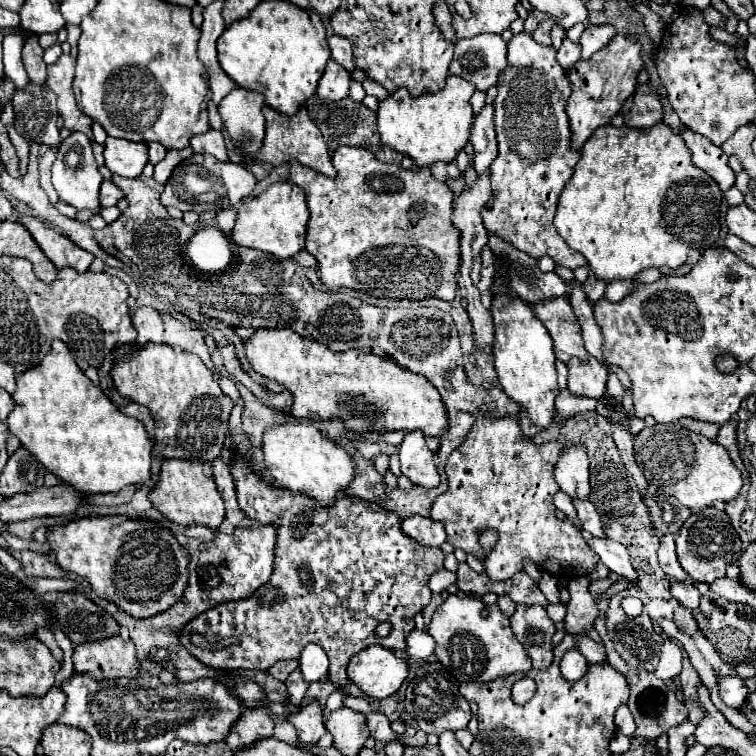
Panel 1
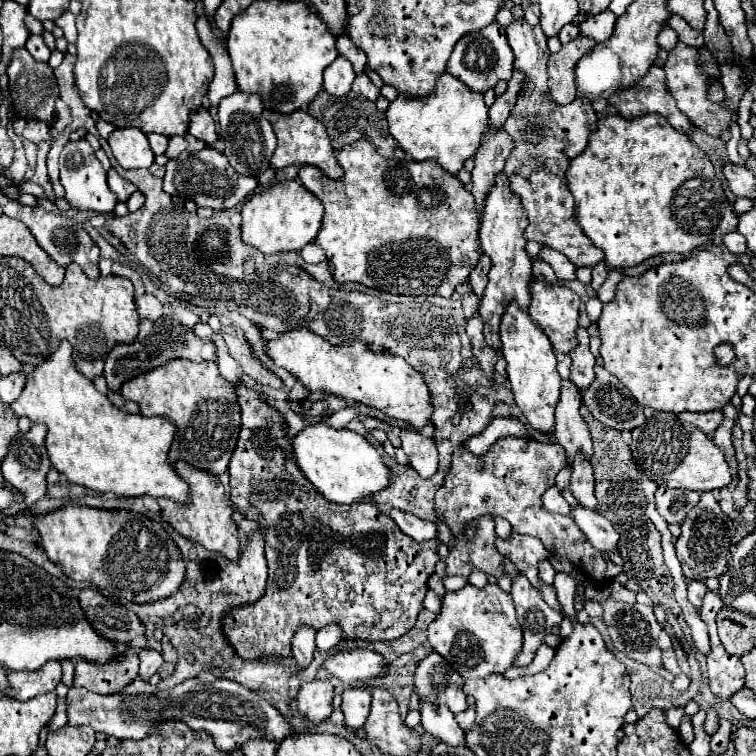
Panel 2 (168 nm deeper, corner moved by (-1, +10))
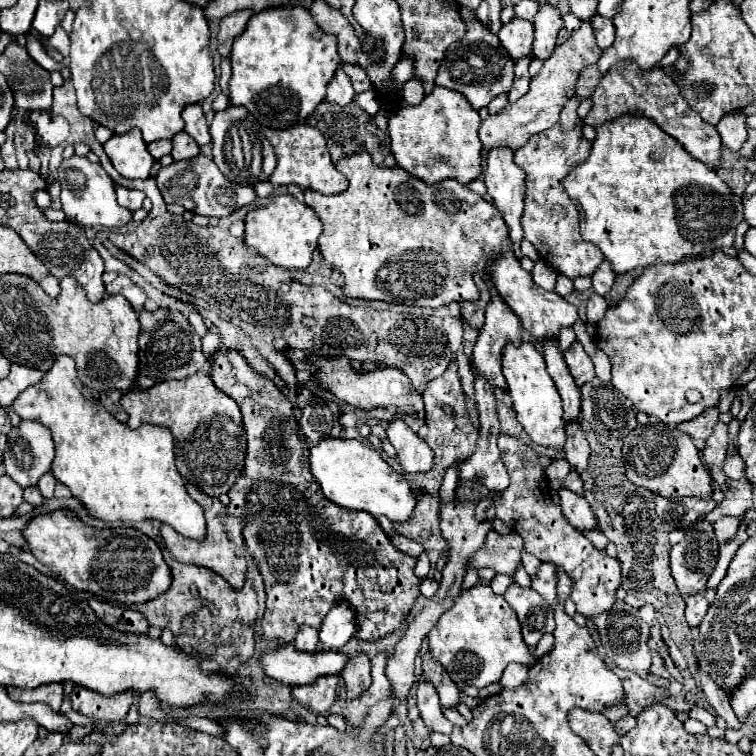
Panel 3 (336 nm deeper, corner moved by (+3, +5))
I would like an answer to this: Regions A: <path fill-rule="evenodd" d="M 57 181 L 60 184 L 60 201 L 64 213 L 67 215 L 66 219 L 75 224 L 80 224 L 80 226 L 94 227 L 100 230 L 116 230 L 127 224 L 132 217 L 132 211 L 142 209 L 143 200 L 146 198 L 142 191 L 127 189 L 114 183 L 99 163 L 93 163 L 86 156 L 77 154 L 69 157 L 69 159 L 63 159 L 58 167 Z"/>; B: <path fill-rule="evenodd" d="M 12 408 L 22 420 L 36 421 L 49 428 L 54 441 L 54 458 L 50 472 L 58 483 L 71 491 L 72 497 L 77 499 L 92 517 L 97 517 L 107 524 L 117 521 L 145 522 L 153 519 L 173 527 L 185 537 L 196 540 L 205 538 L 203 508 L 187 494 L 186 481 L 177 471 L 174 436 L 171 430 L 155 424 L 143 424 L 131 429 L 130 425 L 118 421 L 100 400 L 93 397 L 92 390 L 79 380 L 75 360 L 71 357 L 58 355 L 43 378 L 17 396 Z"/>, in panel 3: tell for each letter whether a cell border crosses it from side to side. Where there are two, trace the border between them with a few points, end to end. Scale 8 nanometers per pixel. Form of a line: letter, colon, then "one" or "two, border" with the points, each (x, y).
A: two, border (114, 183), (113, 188), (116, 201), (131, 211)
B: one

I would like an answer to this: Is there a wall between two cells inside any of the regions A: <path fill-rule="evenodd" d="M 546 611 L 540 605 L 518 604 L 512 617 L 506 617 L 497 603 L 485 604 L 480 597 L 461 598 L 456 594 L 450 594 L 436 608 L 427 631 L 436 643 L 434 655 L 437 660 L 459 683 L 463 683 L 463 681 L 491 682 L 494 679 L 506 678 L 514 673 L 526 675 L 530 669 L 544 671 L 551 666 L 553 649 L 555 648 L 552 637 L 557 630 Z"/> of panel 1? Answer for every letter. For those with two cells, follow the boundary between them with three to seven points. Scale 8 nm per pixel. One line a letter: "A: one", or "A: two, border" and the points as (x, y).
A: two, border (509, 617), (508, 620), (514, 637), (529, 657), (532, 668)

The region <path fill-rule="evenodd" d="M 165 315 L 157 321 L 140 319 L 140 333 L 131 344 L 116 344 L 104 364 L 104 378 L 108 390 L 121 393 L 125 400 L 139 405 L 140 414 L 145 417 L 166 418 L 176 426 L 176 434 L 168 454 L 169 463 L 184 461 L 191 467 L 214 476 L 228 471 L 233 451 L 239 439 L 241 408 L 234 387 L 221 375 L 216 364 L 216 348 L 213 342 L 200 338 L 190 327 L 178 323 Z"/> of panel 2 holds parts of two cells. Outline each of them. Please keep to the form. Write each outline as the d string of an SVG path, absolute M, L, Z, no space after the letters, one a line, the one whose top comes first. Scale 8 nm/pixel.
M165 315L157 321L140 319L140 333L131 344L116 344L108 354L104 364L104 378L108 390L120 393L121 387L133 377L141 376L158 365L166 364L174 359L187 359L192 362L216 361L216 348L213 342L200 338L190 327L178 323L173 317Z
M170 360L128 380L120 393L125 400L139 405L142 416L166 418L176 426L168 454L170 464L188 462L191 467L217 477L228 471L239 439L241 408L234 387L221 375L216 361Z

